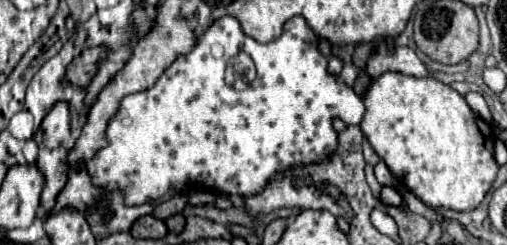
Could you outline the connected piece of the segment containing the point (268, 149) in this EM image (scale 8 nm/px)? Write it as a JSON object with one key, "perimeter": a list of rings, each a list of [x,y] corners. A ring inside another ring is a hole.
{"perimeter":[[[223,16],[219,20],[213,22],[213,26],[199,38],[197,46],[189,52],[189,54],[183,54],[179,56],[169,68],[167,72],[161,74],[161,78],[155,82],[153,88],[145,90],[145,92],[139,92],[139,94],[133,94],[133,96],[125,96],[121,106],[119,106],[119,112],[117,116],[111,120],[109,128],[107,128],[107,146],[101,148],[93,160],[87,164],[87,170],[91,172],[93,176],[93,182],[97,186],[103,186],[107,188],[109,192],[111,190],[125,190],[125,202],[129,206],[135,206],[135,204],[143,204],[147,200],[157,200],[161,198],[167,190],[169,190],[169,184],[175,186],[175,190],[181,190],[185,184],[197,184],[197,186],[189,186],[189,188],[207,188],[207,190],[213,190],[217,194],[235,194],[235,196],[249,196],[249,194],[255,194],[259,192],[267,178],[271,174],[275,174],[277,170],[285,170],[285,168],[291,168],[295,164],[313,164],[313,162],[319,162],[323,158],[327,158],[335,146],[337,146],[337,132],[333,128],[333,118],[341,118],[343,122],[347,124],[359,124],[361,118],[363,118],[363,112],[365,112],[365,104],[363,100],[353,92],[353,88],[345,86],[345,84],[339,84],[337,82],[337,76],[331,76],[327,74],[327,60],[325,56],[317,50],[317,44],[319,44],[319,38],[313,34],[313,30],[307,26],[307,22],[303,22],[303,16],[293,16],[291,20],[285,22],[285,28],[283,28],[283,34],[267,44],[261,44],[249,36],[243,34],[243,30],[239,28],[239,22],[237,18],[231,18],[231,16]],[[239,50],[245,50],[253,62],[255,62],[255,68],[257,68],[257,76],[255,80],[245,88],[245,90],[233,90],[229,86],[225,86],[225,80],[223,80],[223,72],[225,72],[225,66],[229,62],[229,58],[237,56]]]}

